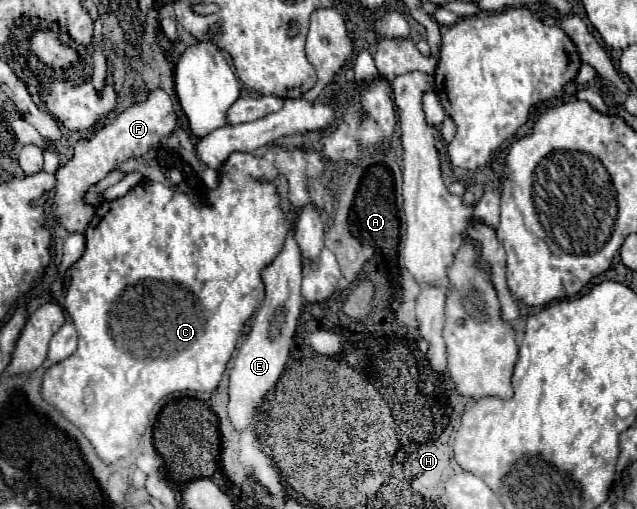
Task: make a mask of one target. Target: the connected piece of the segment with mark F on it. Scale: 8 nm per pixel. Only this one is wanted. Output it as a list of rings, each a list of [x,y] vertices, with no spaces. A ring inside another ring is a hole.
[[[150,90],[148,98],[138,104],[132,104],[128,110],[118,114],[108,126],[100,128],[88,140],[78,142],[74,148],[74,158],[58,168],[56,172],[56,198],[54,198],[54,216],[62,222],[62,226],[70,232],[84,232],[95,214],[96,209],[84,202],[84,192],[88,186],[102,180],[128,158],[141,157],[152,148],[158,146],[164,138],[168,138],[176,128],[176,112],[172,98],[162,90]]]

